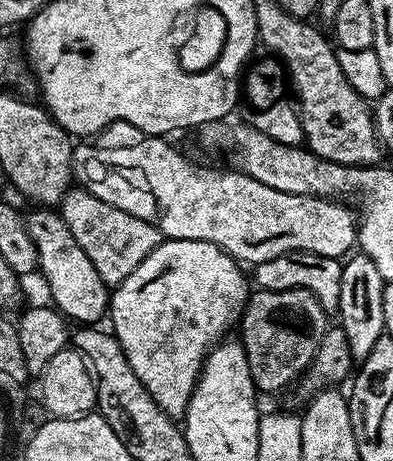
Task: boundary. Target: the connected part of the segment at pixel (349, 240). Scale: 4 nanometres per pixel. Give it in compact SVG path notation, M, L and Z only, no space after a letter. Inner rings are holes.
M148 135L144 141L133 145L116 145L107 149L96 143L80 143L72 150L72 172L75 180L90 195L98 195L102 203L130 211L138 219L154 221L165 238L198 239L214 243L241 263L269 261L287 253L317 253L327 257L343 258L353 252L358 241L358 217L347 204L326 197L286 195L286 191L274 191L258 179L250 179L245 173L215 173L212 169L199 169L191 165L172 145L167 145L160 135Z

